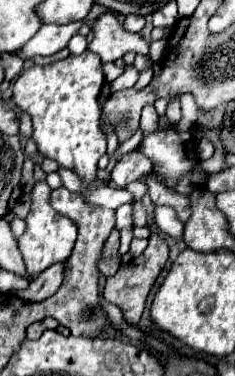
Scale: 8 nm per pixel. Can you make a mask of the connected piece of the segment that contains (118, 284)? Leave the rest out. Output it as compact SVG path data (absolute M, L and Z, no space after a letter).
M151 235L149 237L149 245L147 249L139 255L139 257L133 257L131 263L119 267L119 271L111 277L107 277L107 283L105 283L105 289L103 289L103 297L105 301L121 307L123 315L125 315L125 321L129 325L137 325L139 319L141 319L141 313L145 309L145 301L147 301L147 295L155 283L155 279L159 277L161 273L161 267L165 267L167 263L167 257L169 257L169 247L165 243L165 239L161 235Z

